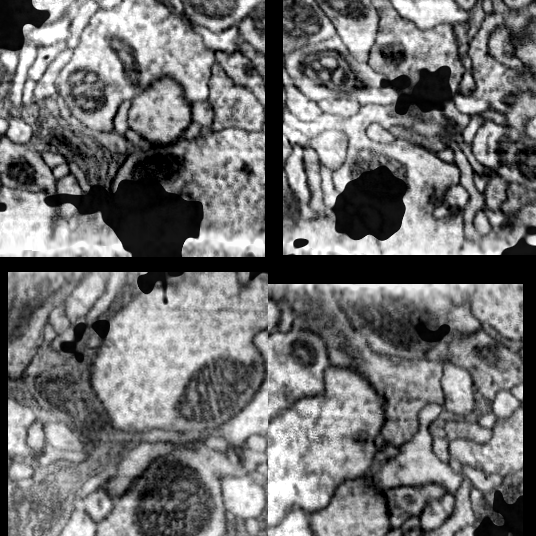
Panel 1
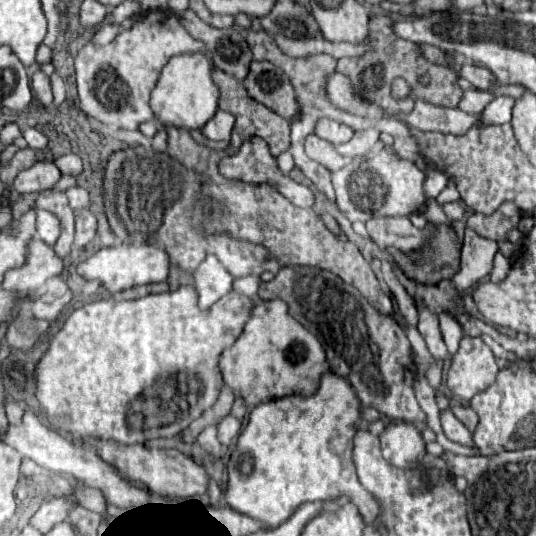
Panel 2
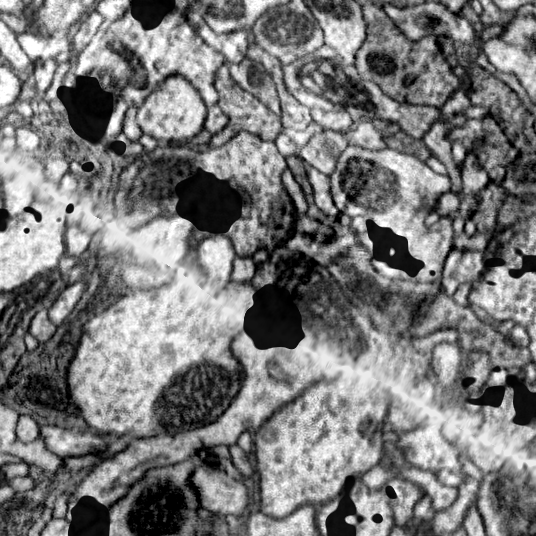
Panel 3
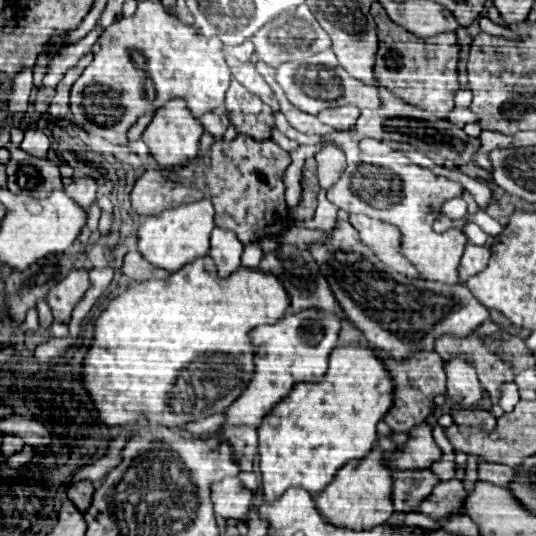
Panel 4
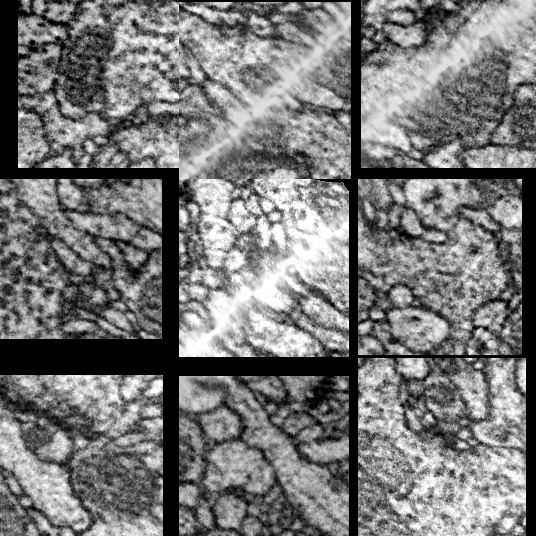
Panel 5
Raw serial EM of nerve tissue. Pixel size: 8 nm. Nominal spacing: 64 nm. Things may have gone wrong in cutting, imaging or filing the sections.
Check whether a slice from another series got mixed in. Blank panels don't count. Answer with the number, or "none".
5

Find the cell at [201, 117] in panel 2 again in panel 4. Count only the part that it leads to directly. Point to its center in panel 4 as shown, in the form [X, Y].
[173, 137]

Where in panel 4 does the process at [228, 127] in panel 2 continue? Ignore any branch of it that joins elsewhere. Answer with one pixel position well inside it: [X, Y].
[218, 126]

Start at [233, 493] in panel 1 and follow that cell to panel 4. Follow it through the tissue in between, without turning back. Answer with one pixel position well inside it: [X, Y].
[230, 497]

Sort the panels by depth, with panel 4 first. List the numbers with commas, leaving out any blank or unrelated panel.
4, 1, 3, 2

